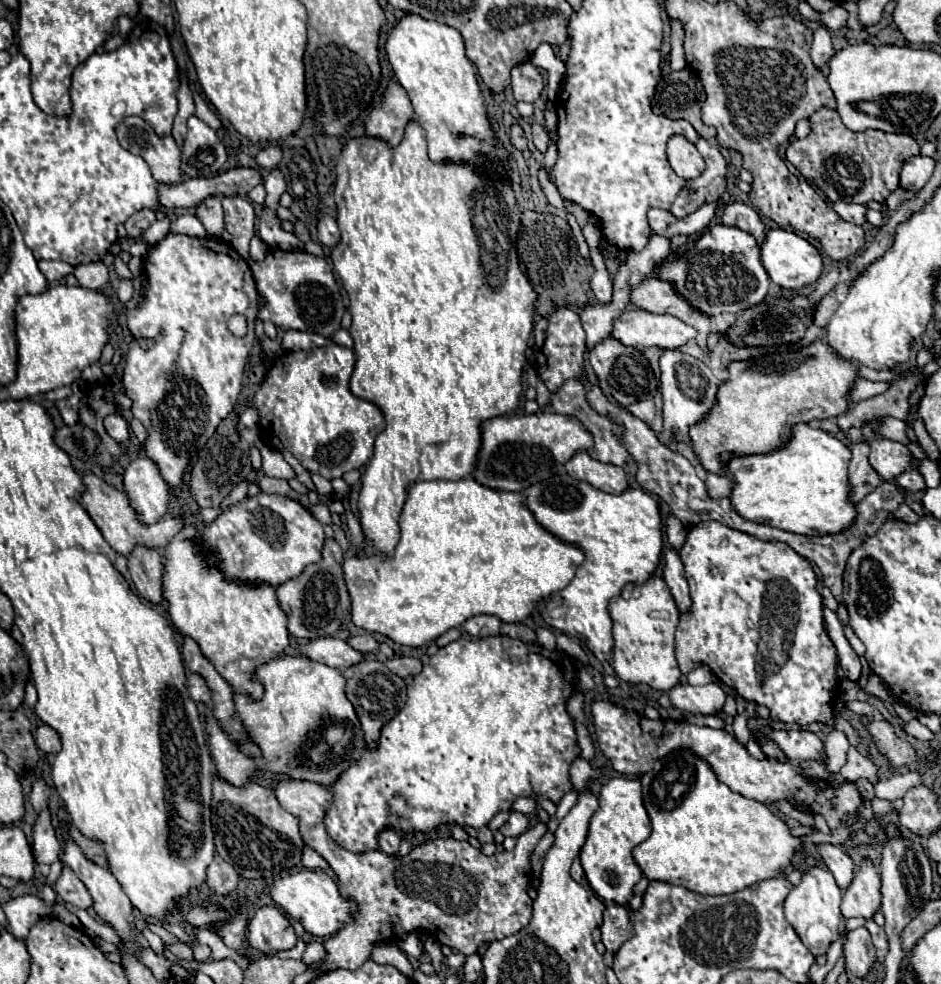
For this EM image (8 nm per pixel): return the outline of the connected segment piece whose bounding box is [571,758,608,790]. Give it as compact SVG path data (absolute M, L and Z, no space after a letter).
M577 758L571 766L571 782L575 790L583 790L592 778L598 778L605 774L608 767L603 767L597 770L591 768L589 762L585 758Z

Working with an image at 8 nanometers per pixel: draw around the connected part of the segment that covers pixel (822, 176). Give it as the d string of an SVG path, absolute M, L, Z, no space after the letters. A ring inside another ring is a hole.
M823 108L815 112L809 122L811 134L801 140L791 140L785 156L809 182L813 182L825 194L829 202L885 202L885 198L899 186L899 172L903 162L919 154L919 146L909 134L887 134L881 130L851 132L835 110Z

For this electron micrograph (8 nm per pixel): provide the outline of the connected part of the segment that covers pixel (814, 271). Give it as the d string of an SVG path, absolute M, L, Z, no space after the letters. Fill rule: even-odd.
M775 228L775 230L767 232L767 238L761 244L763 244L761 260L763 260L763 266L767 268L767 274L773 284L777 284L781 288L799 290L799 288L813 284L821 276L823 260L821 260L819 250L813 244L809 244L805 238L801 238L799 234L795 234L791 230Z

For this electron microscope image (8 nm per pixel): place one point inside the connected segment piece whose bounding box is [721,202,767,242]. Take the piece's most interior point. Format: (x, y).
(740, 215)

